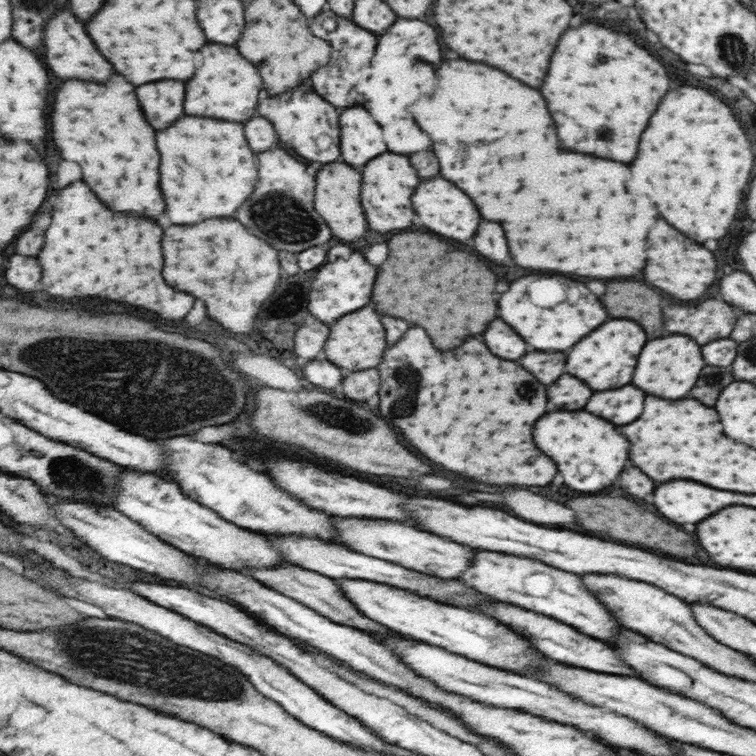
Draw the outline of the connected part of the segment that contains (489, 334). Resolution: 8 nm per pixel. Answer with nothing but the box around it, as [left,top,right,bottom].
[483,320,525,360]

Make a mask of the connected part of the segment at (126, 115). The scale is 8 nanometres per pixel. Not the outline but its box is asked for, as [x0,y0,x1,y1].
[53,74,167,220]

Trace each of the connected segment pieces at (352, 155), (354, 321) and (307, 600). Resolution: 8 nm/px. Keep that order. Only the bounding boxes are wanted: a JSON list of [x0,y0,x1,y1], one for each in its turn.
[[343,108,387,166],[323,308,385,372],[251,568,395,636]]

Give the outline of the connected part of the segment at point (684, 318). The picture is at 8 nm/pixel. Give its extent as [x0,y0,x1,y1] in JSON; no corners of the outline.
[663,300,741,344]

